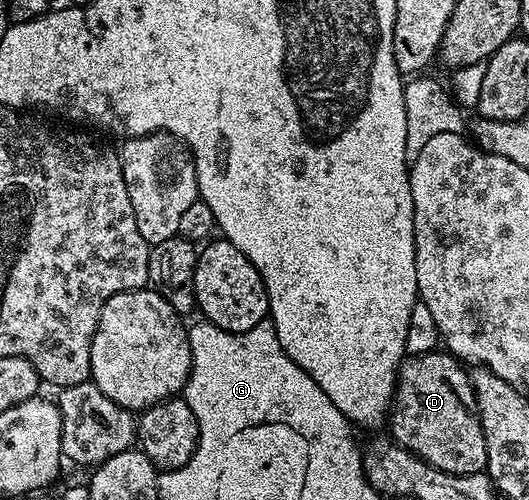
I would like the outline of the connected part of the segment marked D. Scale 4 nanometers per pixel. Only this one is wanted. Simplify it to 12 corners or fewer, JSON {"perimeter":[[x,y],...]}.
{"perimeter":[[456,355],[405,357],[395,445],[447,474],[487,467],[472,375]]}

